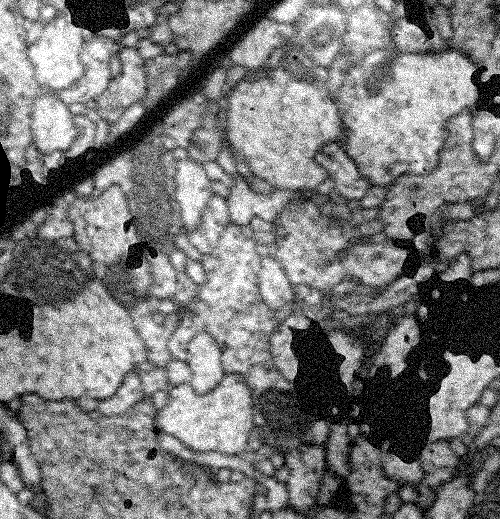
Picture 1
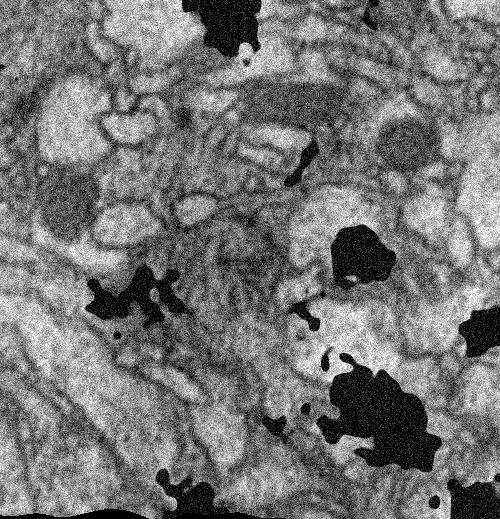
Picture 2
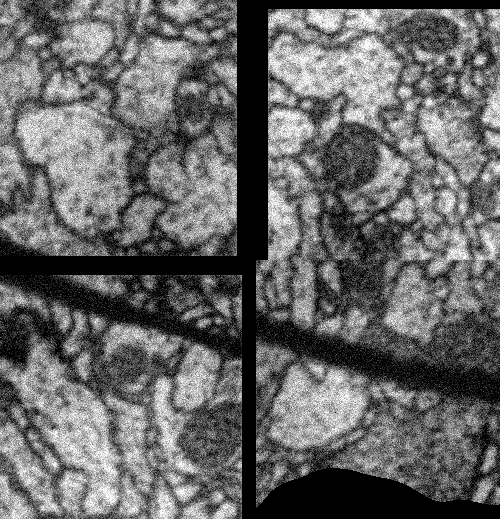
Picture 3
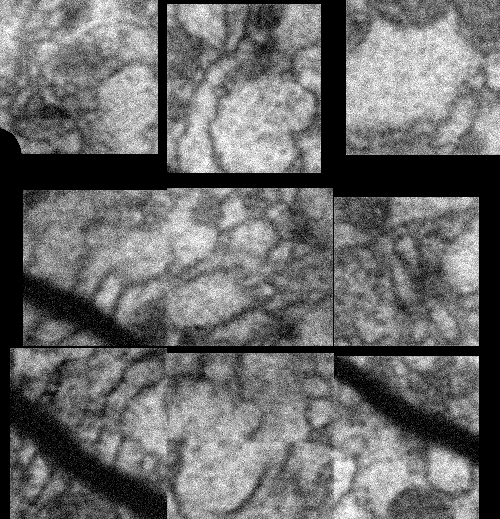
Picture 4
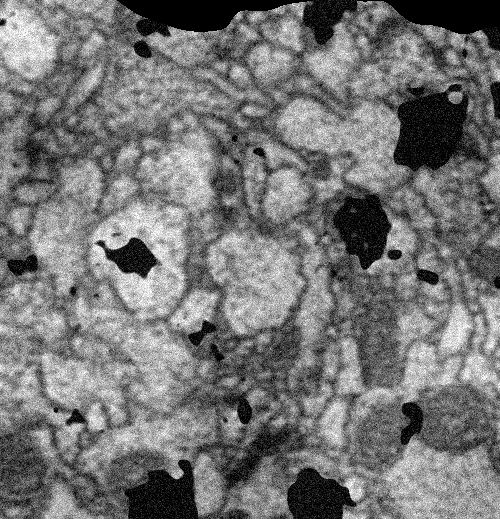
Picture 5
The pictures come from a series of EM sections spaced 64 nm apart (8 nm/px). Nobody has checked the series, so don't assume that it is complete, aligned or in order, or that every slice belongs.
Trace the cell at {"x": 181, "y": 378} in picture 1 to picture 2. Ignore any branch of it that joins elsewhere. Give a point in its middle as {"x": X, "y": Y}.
{"x": 123, "y": 102}

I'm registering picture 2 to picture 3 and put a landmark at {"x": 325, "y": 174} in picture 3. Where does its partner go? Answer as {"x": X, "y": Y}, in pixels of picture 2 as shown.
{"x": 386, "y": 166}

